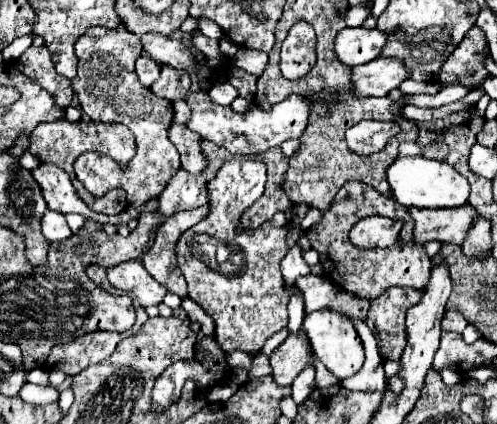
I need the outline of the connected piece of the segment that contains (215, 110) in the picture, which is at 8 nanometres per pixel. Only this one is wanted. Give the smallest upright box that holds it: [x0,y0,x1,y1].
[186,90,310,156]

